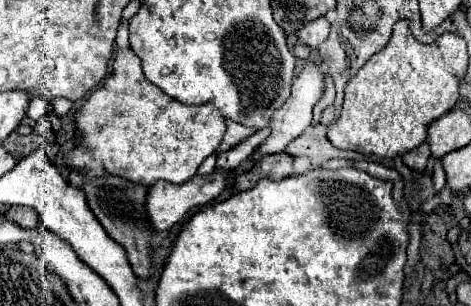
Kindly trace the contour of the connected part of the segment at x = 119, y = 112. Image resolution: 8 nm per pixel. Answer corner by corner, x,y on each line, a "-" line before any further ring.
120,48
116,52
114,70
104,80
104,86
94,90
86,98
80,112
76,112
76,128
82,132
82,140
72,152
68,152
68,166
82,170
86,176
100,176
106,170
108,174
122,176
130,182
152,186
158,180
168,180
174,184
188,182
198,172
204,158
214,154
220,146
226,132
226,120
212,104
188,106
176,98
170,98
166,92
146,80
140,58
132,52
132,48

